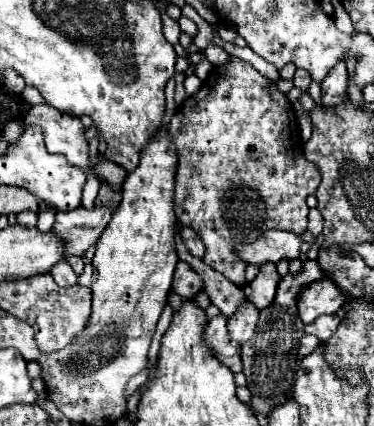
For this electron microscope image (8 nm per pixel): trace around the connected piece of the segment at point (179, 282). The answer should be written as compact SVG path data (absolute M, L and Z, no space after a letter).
M178 261L176 271L174 271L174 281L172 289L182 297L182 299L194 299L202 291L202 279L186 261Z

